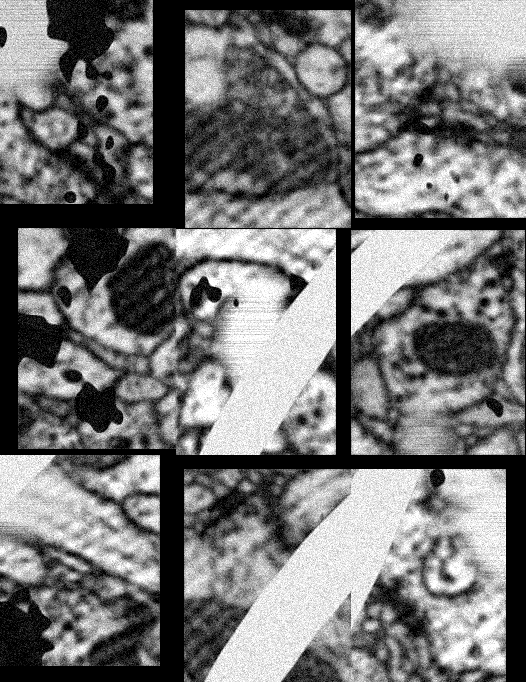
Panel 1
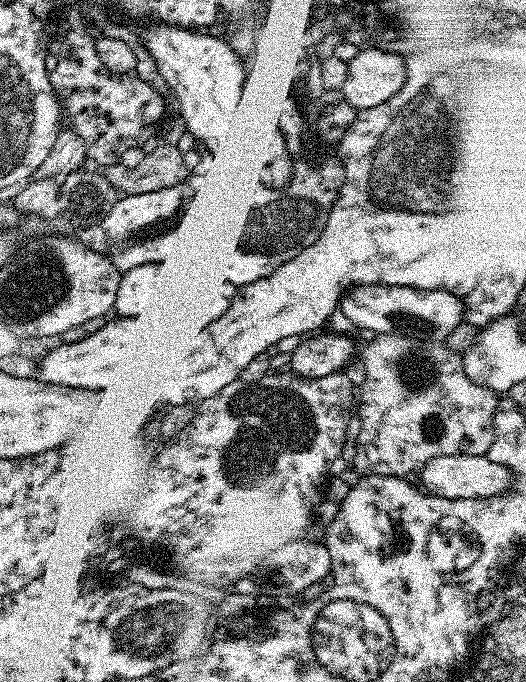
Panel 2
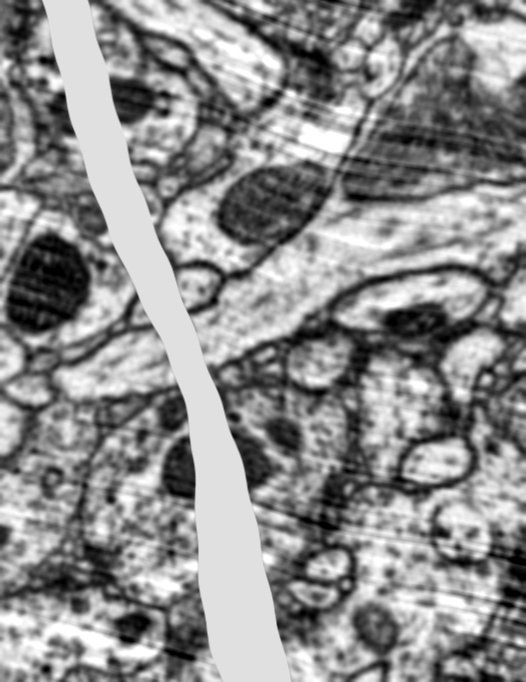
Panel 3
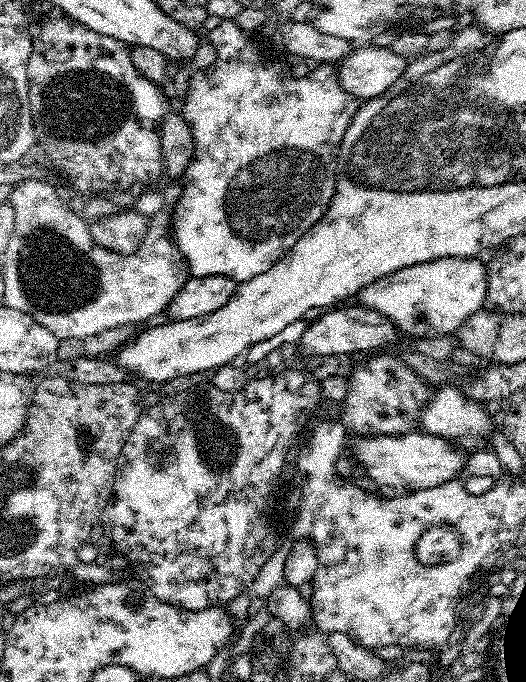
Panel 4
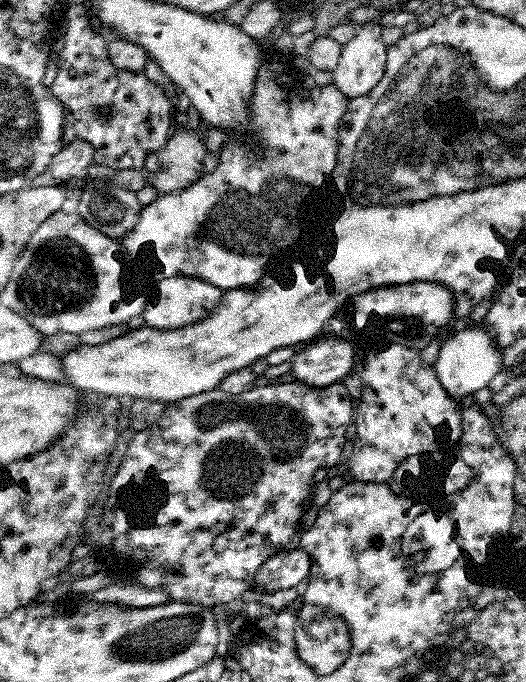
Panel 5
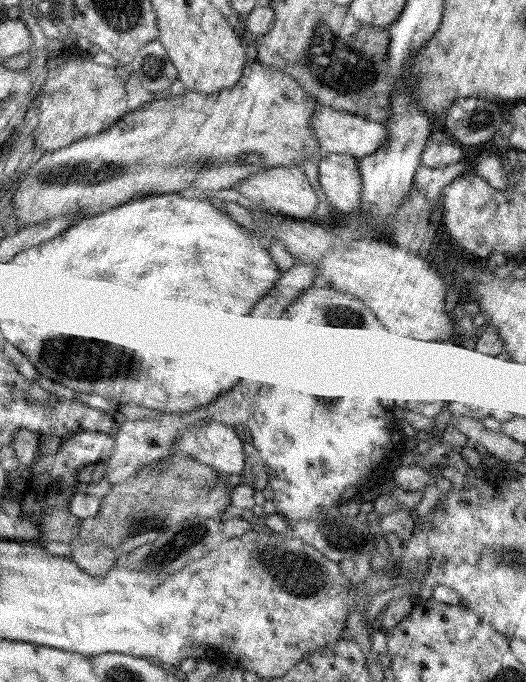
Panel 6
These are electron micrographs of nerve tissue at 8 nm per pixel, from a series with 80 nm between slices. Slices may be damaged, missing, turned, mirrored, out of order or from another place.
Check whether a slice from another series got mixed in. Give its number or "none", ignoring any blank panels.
6

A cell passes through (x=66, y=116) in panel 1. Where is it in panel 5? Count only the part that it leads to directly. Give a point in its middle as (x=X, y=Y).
(x=281, y=600)

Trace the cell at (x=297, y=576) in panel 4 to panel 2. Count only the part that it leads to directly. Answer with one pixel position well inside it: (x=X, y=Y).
(x=287, y=569)

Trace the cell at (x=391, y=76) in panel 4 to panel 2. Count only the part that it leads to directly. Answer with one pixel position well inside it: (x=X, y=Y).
(x=374, y=74)

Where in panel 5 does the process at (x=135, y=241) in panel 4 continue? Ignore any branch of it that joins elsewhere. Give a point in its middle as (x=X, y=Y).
(x=111, y=211)

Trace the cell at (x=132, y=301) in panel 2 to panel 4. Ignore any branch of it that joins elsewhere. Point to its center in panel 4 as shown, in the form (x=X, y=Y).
(x=198, y=297)

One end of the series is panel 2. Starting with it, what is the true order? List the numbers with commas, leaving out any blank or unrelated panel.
2, 5, 3, 1, 4

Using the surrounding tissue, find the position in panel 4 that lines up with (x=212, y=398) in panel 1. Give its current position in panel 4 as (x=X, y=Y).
(x=465, y=415)

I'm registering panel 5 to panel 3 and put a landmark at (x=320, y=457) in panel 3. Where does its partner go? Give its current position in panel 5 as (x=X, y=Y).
(x=314, y=446)

